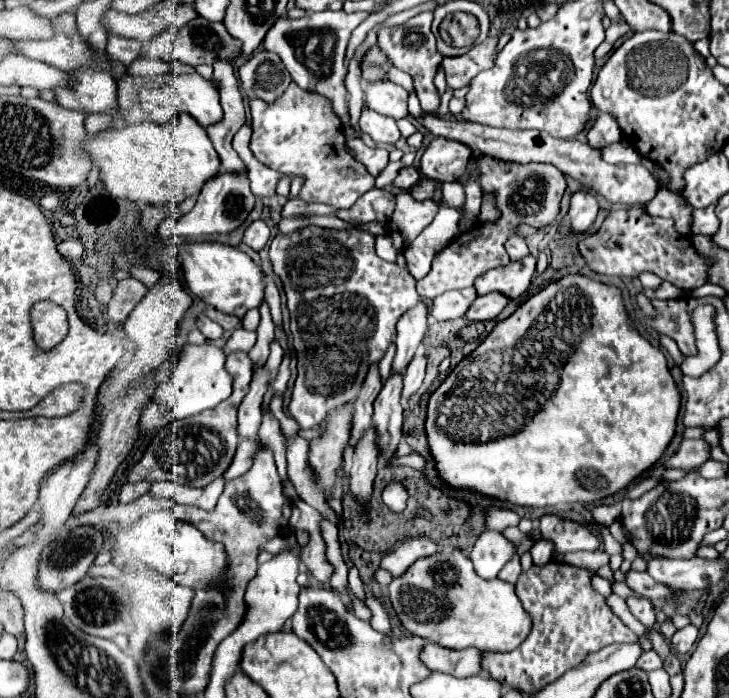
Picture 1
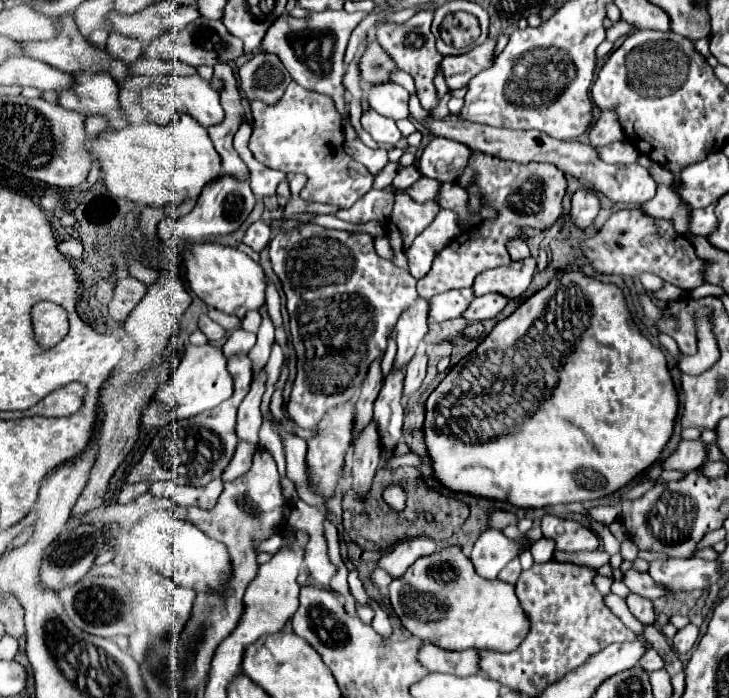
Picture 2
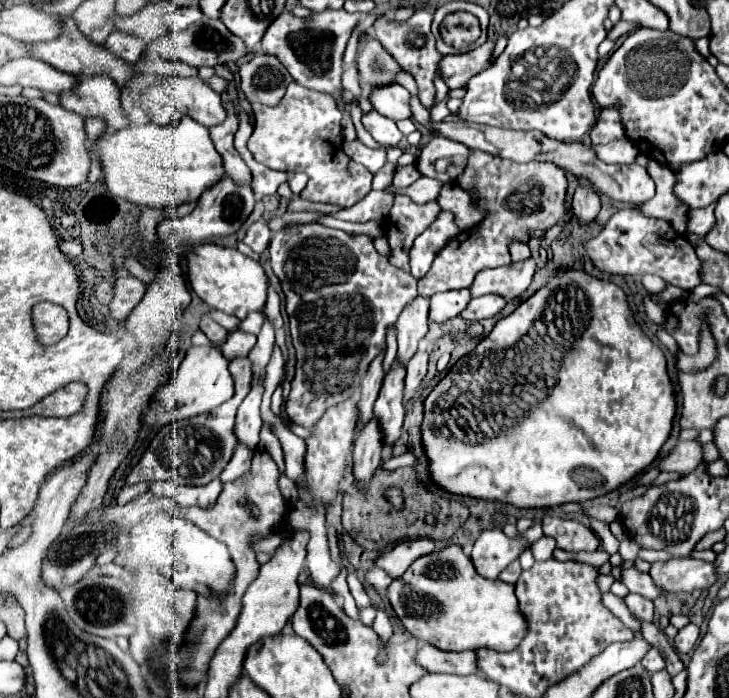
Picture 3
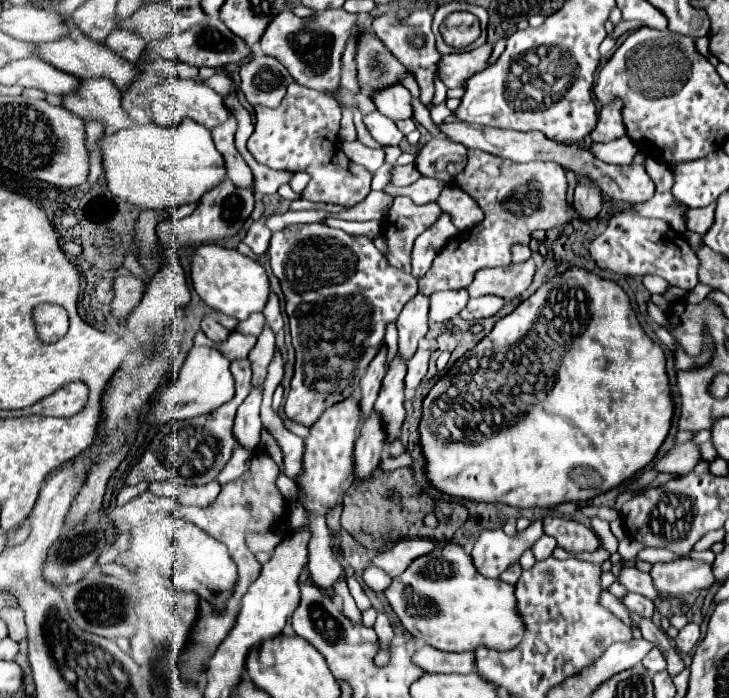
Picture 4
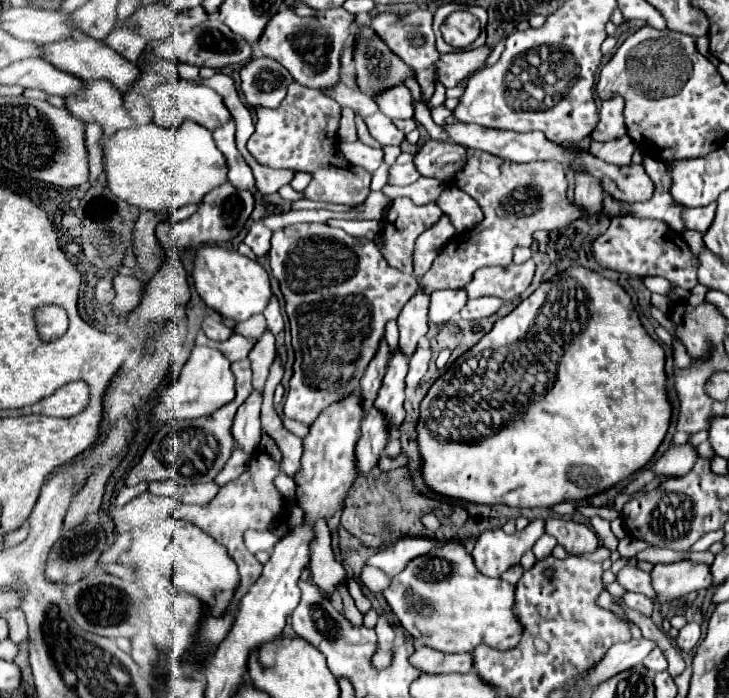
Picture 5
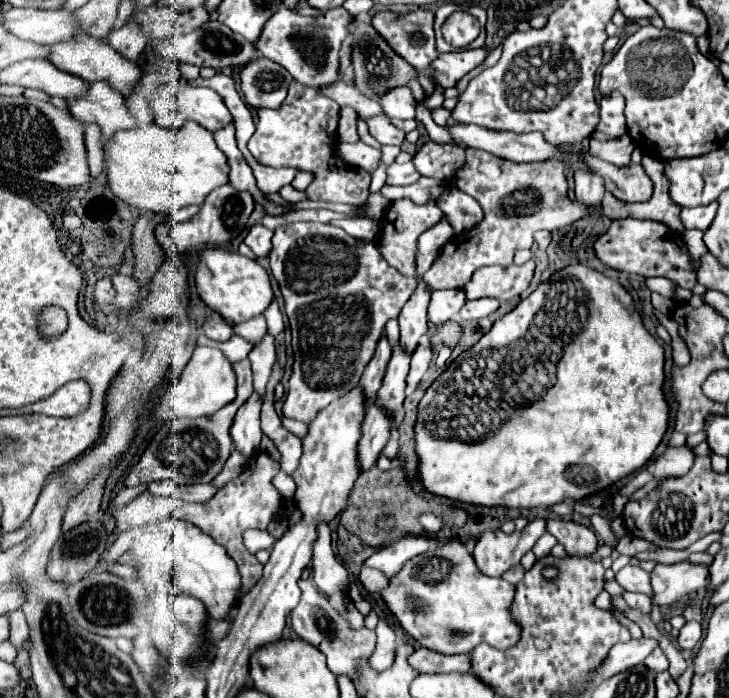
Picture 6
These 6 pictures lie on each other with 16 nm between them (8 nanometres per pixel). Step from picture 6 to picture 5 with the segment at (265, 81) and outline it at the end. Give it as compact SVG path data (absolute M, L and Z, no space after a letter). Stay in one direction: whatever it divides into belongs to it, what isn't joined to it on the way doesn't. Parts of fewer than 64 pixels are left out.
M264 56L244 64L240 78L240 90L252 108L278 108L286 96L288 84L292 82L292 76L276 64L276 60L268 60Z

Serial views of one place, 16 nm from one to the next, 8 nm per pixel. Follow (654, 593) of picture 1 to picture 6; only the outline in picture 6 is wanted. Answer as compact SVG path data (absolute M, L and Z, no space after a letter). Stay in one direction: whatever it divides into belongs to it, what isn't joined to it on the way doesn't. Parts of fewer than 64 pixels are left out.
M630 564L624 566L620 572L616 572L616 582L628 590L628 592L644 592L648 596L652 596L652 588L650 588L650 576L646 570L642 570L638 564Z

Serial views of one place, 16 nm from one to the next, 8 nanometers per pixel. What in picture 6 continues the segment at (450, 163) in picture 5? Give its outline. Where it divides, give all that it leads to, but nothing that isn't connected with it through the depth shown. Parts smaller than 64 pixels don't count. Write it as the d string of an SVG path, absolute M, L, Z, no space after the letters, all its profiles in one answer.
M426 142L414 156L412 164L422 176L450 180L460 164L464 164L464 148L462 146L440 146L434 142Z

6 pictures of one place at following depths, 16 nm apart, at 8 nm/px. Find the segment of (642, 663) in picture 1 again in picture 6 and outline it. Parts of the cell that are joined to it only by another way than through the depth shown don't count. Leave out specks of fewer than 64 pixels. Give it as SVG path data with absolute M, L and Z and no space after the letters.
M656 648L656 650L644 660L644 664L646 664L652 672L664 672L664 670L668 670L668 666L670 666L666 654L664 654L660 648Z

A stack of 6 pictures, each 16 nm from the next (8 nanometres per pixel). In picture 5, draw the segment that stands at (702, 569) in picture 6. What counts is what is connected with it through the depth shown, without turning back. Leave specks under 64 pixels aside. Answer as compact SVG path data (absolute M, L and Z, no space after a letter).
M682 560L674 564L656 564L652 570L652 588L656 592L654 602L668 604L690 592L710 586L708 566Z

